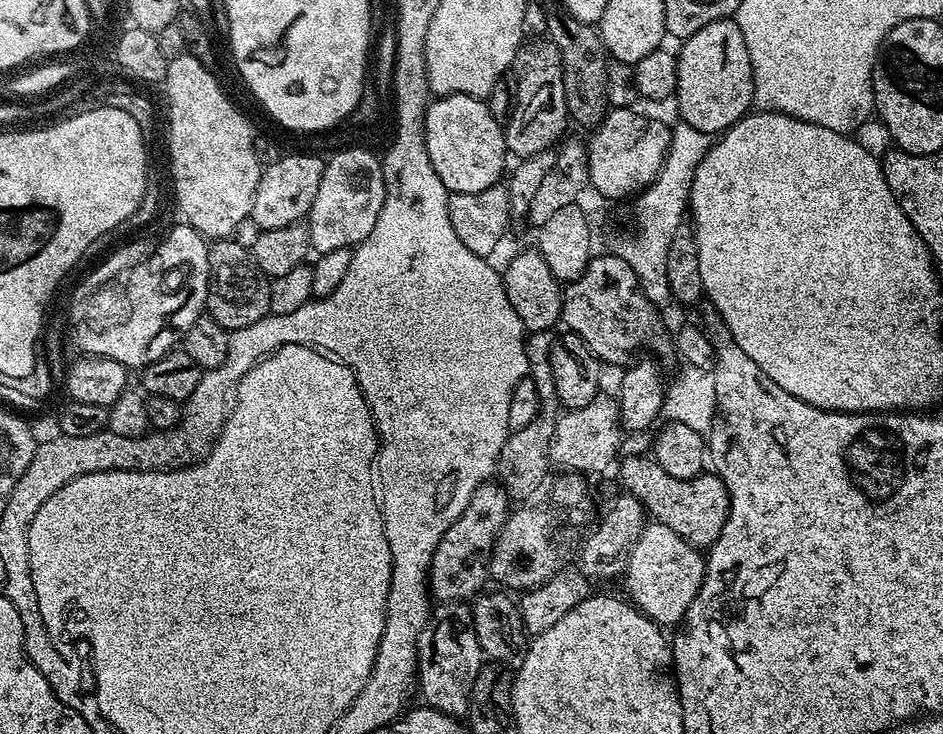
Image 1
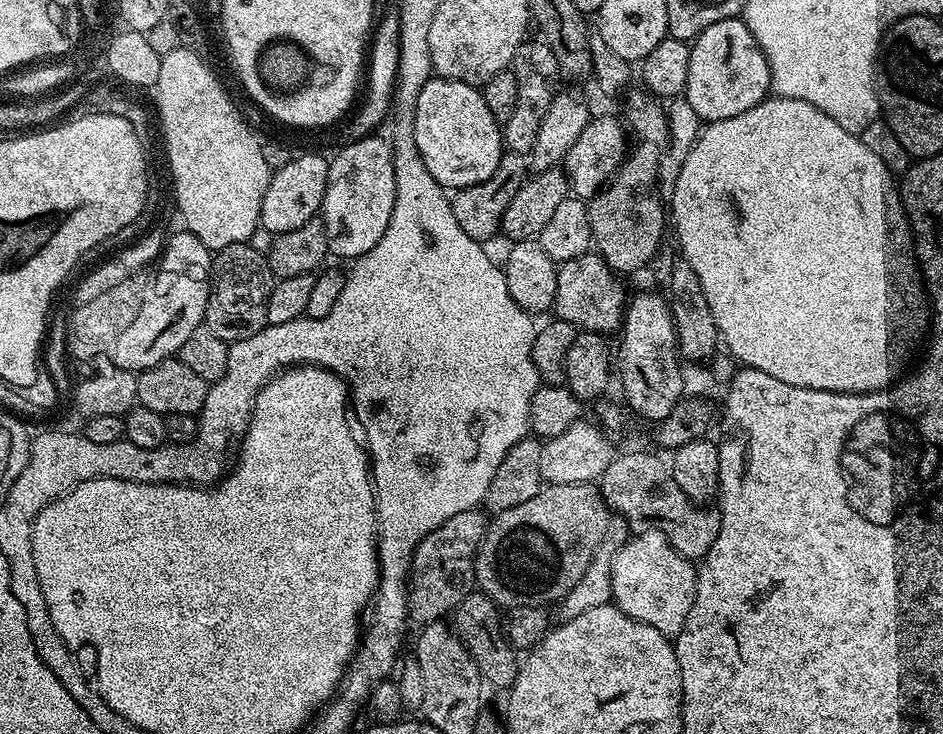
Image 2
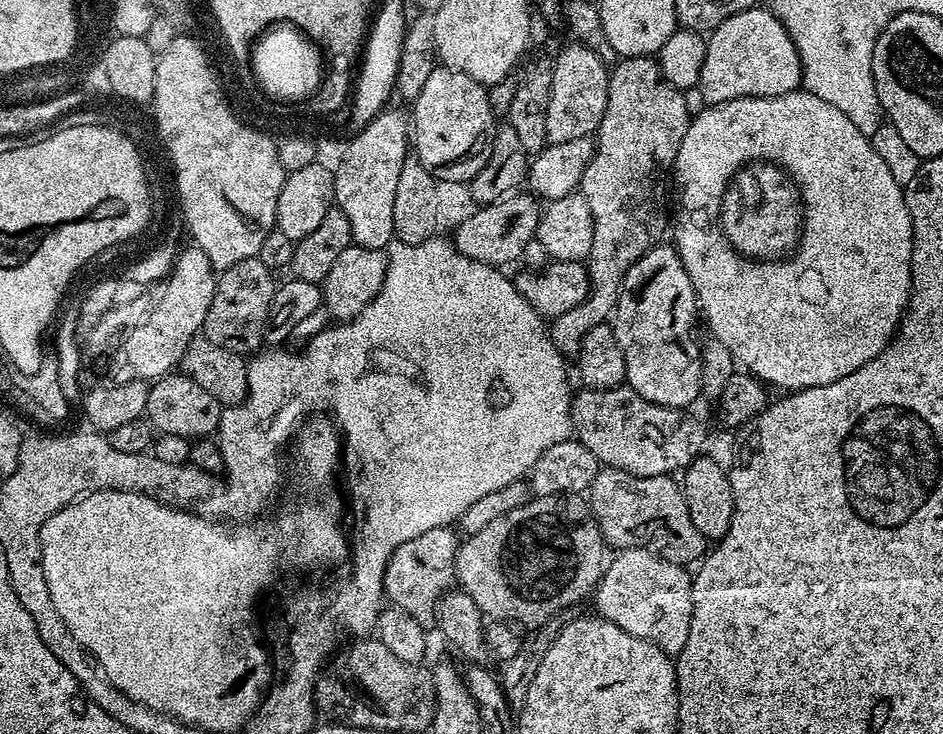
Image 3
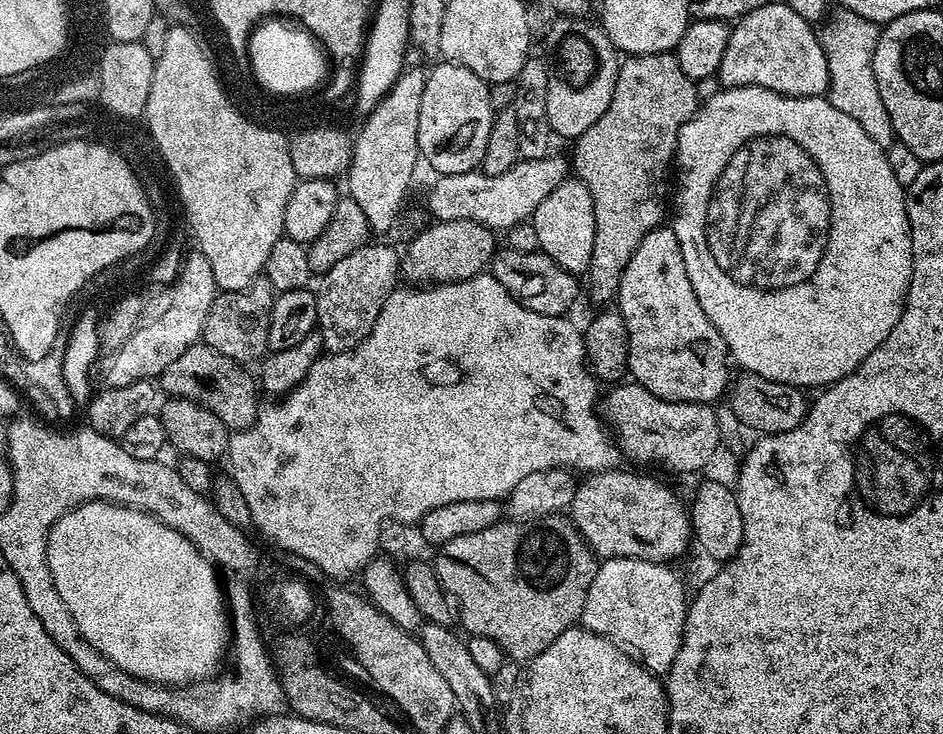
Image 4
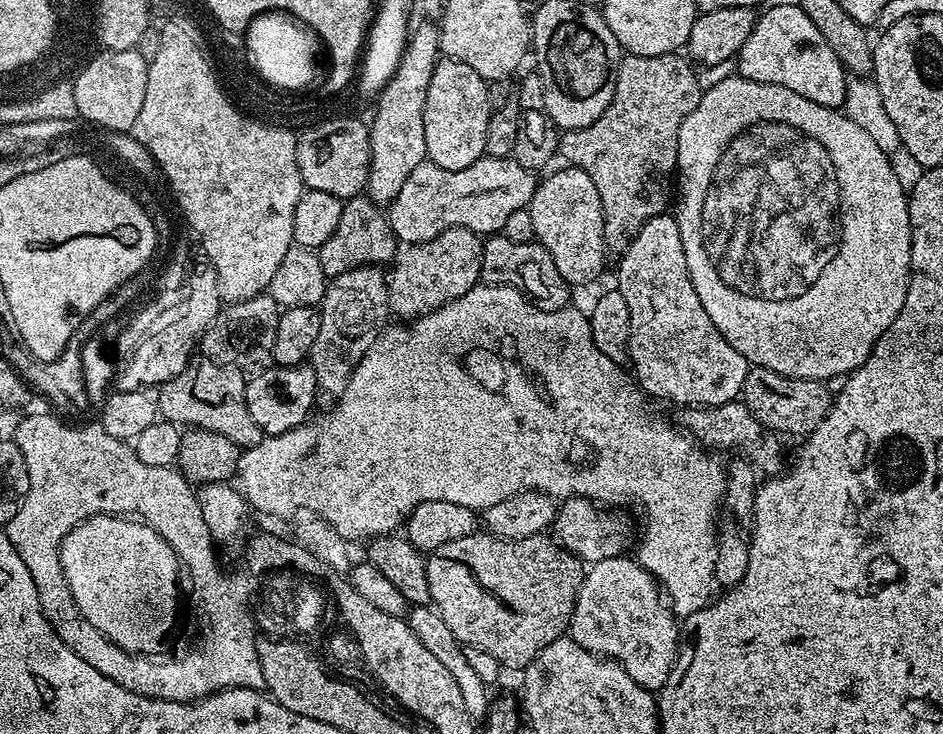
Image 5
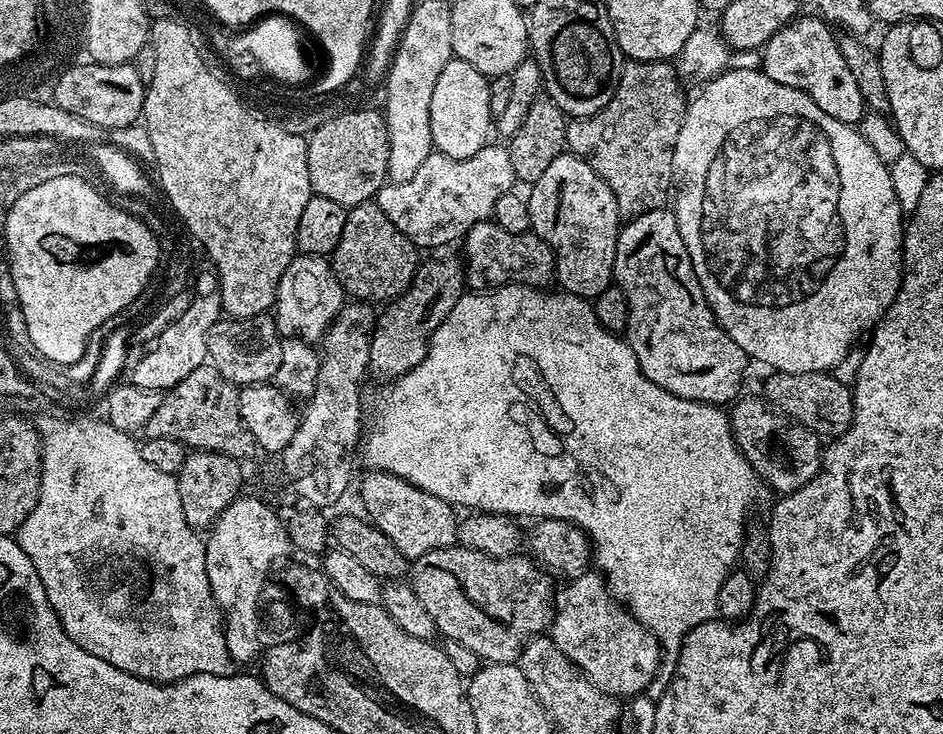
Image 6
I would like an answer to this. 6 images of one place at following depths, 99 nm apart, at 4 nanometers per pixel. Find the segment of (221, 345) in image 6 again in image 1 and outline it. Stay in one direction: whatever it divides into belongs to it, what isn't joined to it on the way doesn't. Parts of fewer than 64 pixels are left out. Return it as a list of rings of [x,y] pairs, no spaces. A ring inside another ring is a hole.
[[[220,238],[208,249],[208,303],[207,315],[218,322],[218,326],[229,330],[245,328],[258,322],[263,316],[269,315],[268,310],[268,284],[265,277],[260,275],[256,265],[252,263],[249,249],[243,248],[235,238]]]

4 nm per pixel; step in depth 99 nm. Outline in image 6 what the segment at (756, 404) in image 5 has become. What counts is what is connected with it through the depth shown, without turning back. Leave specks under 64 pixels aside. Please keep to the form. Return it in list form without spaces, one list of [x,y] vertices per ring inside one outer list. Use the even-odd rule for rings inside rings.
[[[775,371],[769,376],[762,393],[765,401],[795,424],[806,426],[821,438],[840,436],[852,425],[854,402],[851,387],[838,382],[832,372]]]

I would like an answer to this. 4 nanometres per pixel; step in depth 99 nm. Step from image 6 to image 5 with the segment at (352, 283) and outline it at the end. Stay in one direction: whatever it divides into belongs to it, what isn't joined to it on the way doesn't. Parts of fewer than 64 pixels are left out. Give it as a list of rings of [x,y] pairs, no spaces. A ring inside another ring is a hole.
[[[364,194],[352,196],[344,201],[342,218],[338,218],[334,234],[330,234],[330,238],[326,238],[324,245],[318,249],[320,265],[325,277],[328,278],[345,274],[351,268],[364,265],[384,266],[384,263],[387,265],[397,252],[398,241],[388,225],[387,215]]]

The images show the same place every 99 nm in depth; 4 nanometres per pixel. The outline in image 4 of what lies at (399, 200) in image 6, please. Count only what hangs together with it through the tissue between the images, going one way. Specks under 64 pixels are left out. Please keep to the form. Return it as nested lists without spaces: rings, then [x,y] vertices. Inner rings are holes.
[[[555,154],[544,156],[541,160],[521,158],[513,168],[506,170],[506,174],[497,176],[488,176],[483,170],[440,176],[428,192],[428,208],[436,215],[437,221],[473,220],[493,230],[507,230],[525,223],[542,198],[551,194],[569,176],[569,161]]]

